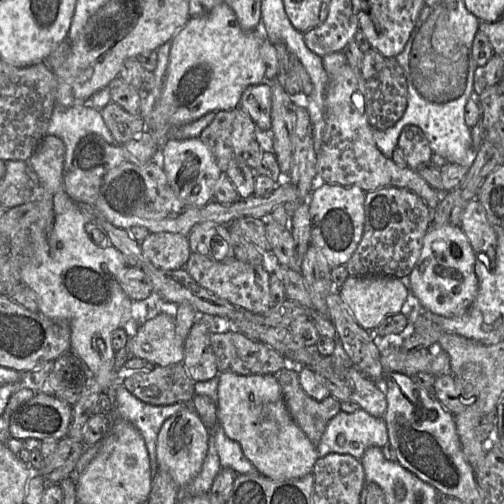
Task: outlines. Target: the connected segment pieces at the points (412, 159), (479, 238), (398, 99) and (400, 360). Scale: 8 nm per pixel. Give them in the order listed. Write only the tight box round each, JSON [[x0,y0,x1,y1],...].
[[398,125,432,170],[460,200,497,268],[365,57,408,129],[380,343,451,377]]

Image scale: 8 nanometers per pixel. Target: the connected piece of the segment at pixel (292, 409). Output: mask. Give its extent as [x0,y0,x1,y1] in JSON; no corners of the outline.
[277,364,340,447]

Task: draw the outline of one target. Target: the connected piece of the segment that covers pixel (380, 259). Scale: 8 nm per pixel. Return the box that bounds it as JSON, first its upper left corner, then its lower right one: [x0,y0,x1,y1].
[346,187,432,278]

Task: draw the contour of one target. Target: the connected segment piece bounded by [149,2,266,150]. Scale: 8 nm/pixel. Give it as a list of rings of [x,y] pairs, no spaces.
[[[225,2],[203,16],[188,20],[172,39],[164,89],[152,113],[152,128],[149,131],[159,150],[169,140],[168,131],[172,127],[193,122],[209,112],[237,109],[248,86],[264,83],[266,67],[260,49],[265,40],[262,28],[243,30],[234,11]]]

